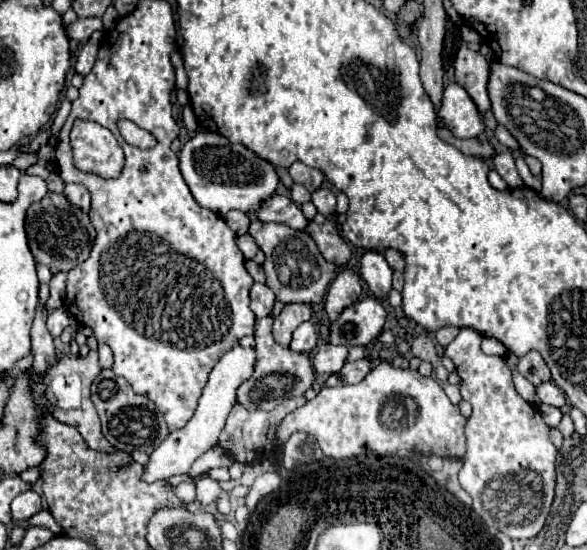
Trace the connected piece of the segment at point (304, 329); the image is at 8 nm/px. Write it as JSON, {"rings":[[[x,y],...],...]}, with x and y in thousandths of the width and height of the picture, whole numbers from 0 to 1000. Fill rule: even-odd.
{"rings":[[[520,585],[513,589],[503,604],[499,604],[499,618],[496,618],[496,636],[503,640],[533,640],[533,633],[540,629],[540,607],[537,607],[537,596],[530,585]]]}

